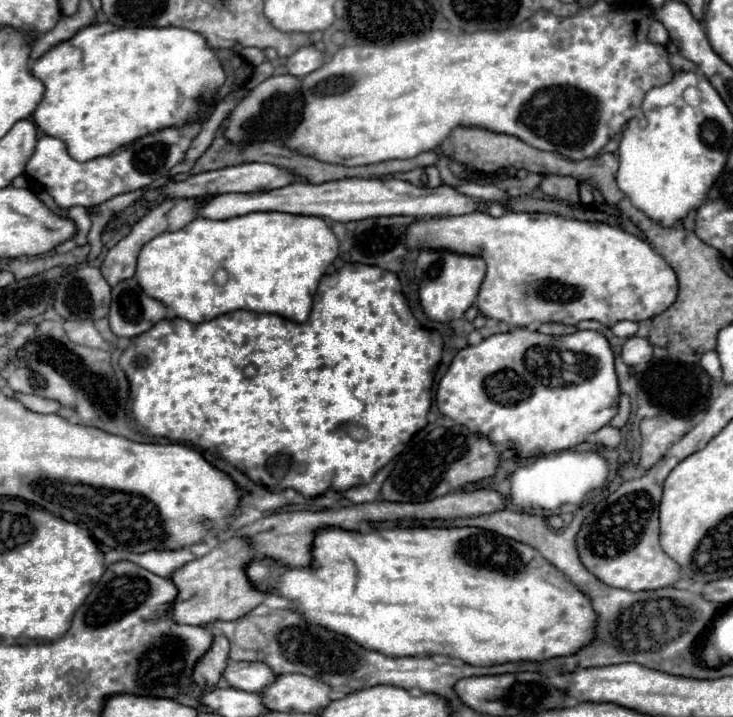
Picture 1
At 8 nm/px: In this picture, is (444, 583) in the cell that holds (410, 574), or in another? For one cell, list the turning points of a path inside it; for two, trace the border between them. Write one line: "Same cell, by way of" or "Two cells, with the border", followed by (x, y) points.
Same cell, by way of (428, 573)

